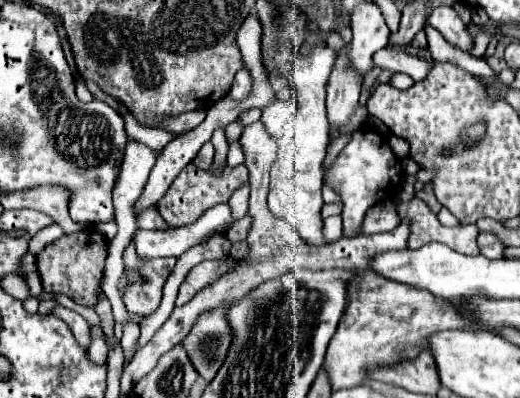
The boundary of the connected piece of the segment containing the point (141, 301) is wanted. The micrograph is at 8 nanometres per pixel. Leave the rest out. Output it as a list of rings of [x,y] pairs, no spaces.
[[[129,244],[129,246],[123,252],[123,262],[125,262],[125,270],[135,270],[139,274],[137,280],[123,280],[123,288],[121,288],[121,298],[127,306],[129,312],[133,314],[141,314],[141,316],[149,316],[161,302],[161,290],[163,290],[163,284],[165,280],[169,278],[177,258],[139,258],[135,246]]]

